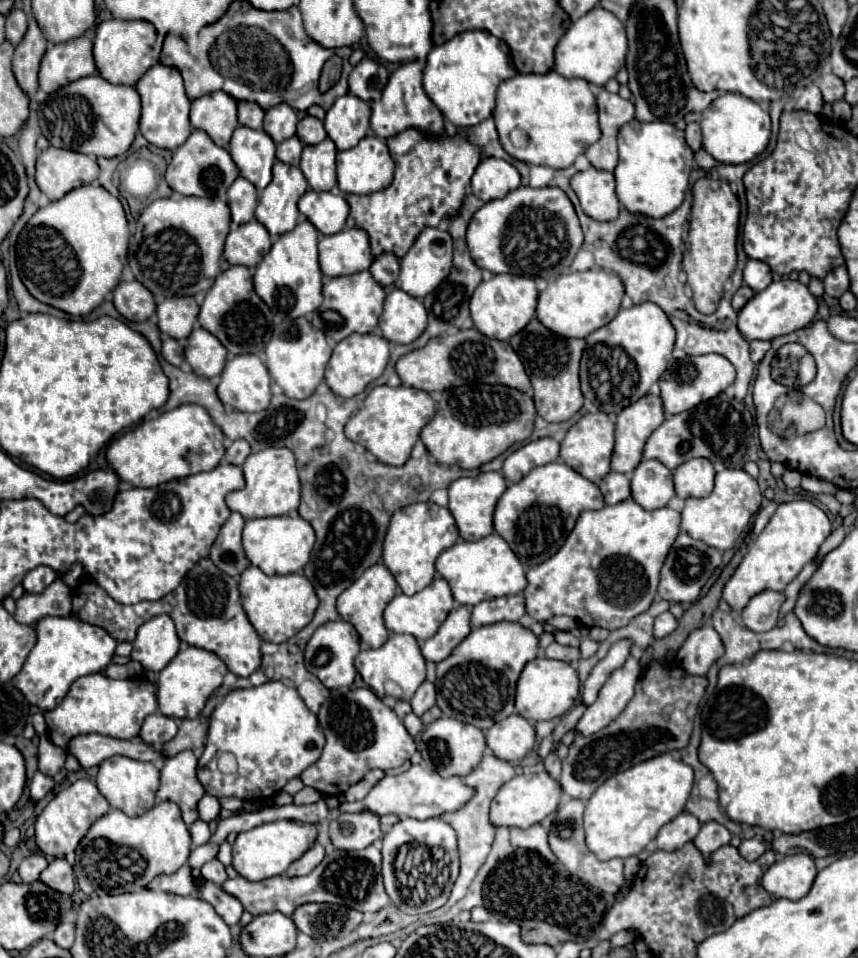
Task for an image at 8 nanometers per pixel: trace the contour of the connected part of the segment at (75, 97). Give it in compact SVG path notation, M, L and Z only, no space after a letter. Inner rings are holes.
M90 75L48 95L38 107L38 117L50 145L96 157L116 157L130 149L138 133L140 97L134 87L112 85L100 75Z

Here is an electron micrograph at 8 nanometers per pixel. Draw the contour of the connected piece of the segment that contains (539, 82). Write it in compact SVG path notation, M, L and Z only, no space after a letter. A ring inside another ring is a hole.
M548 71L544 75L526 73L506 79L506 83L498 87L494 121L502 147L514 159L528 165L548 165L554 169L570 167L588 145L600 139L596 97L590 93L588 81L566 79L556 71ZM512 125L518 125L526 131L528 145L524 149L518 149L508 141Z

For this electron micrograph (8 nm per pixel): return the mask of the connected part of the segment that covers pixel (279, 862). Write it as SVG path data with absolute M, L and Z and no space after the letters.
M272 821L250 831L238 833L232 845L232 867L250 881L262 881L282 875L292 861L296 861L316 839L316 825L302 821Z

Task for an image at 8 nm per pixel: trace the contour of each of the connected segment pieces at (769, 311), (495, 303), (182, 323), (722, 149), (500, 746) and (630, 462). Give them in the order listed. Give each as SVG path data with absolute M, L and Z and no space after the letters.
M794 279L772 281L764 291L756 293L740 311L738 311L738 331L746 341L772 341L774 337L788 335L812 323L818 311L816 297L810 295L808 287Z
M506 273L494 275L490 281L482 281L470 299L470 315L474 327L484 335L490 335L490 339L508 341L512 335L522 331L522 327L526 327L526 323L534 317L536 299L538 291L532 279Z
M170 297L158 305L158 329L174 339L186 339L194 329L198 305L194 297Z
M724 93L718 99L714 99L706 111L702 111L702 147L718 161L728 165L748 163L756 159L770 141L771 118L768 111L764 111L756 101L746 99L738 93Z
M510 715L486 731L486 745L492 749L494 757L502 761L522 761L534 747L536 733L520 715Z
M644 395L616 417L616 445L612 453L612 471L630 475L642 459L646 439L664 421L662 401L654 395Z

